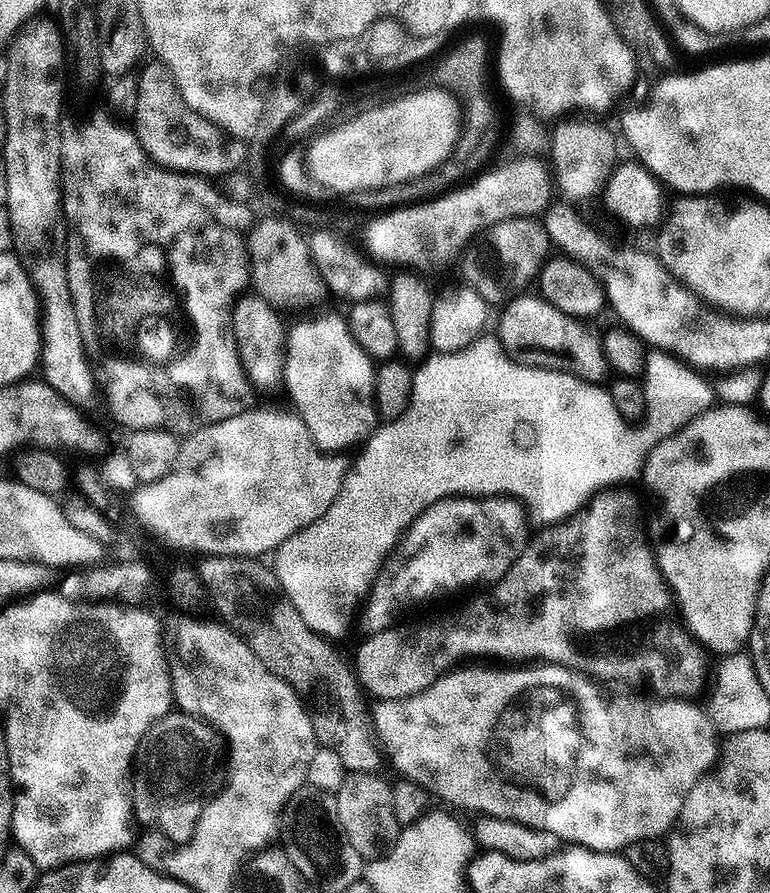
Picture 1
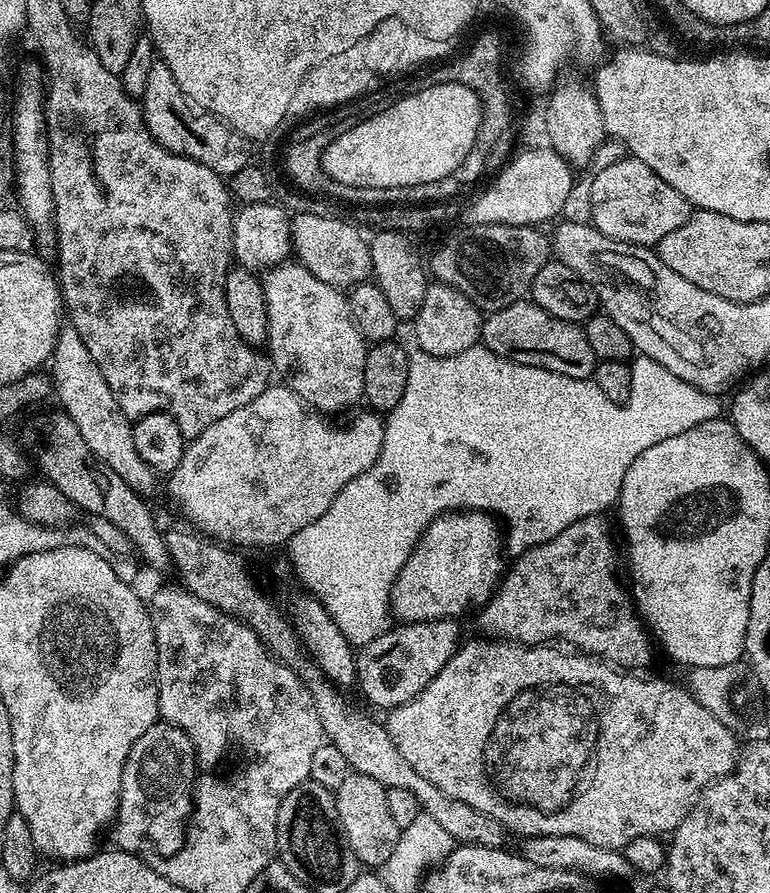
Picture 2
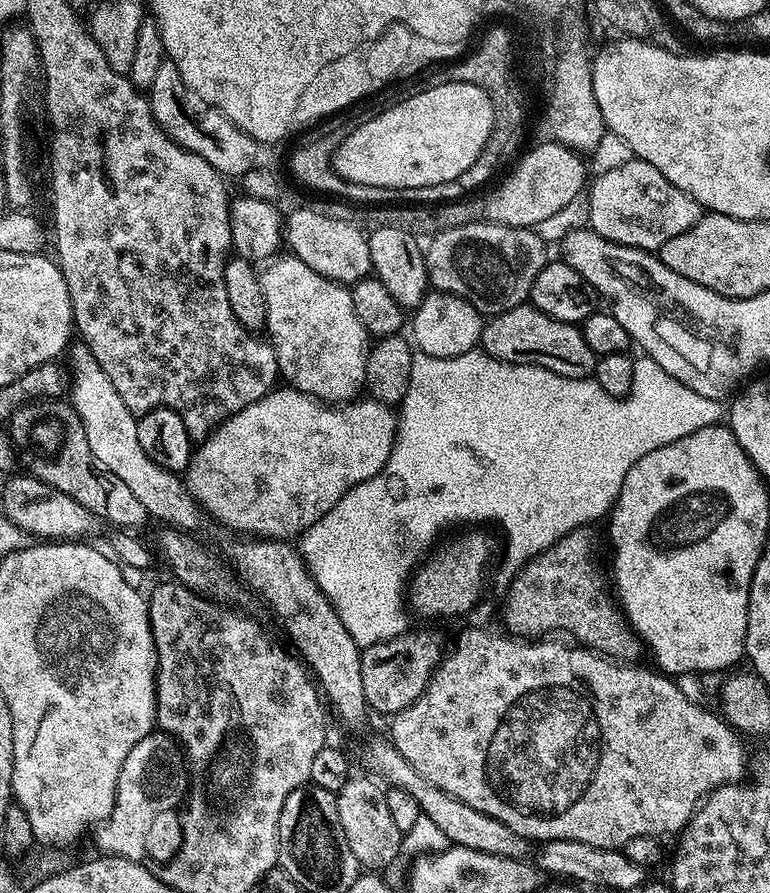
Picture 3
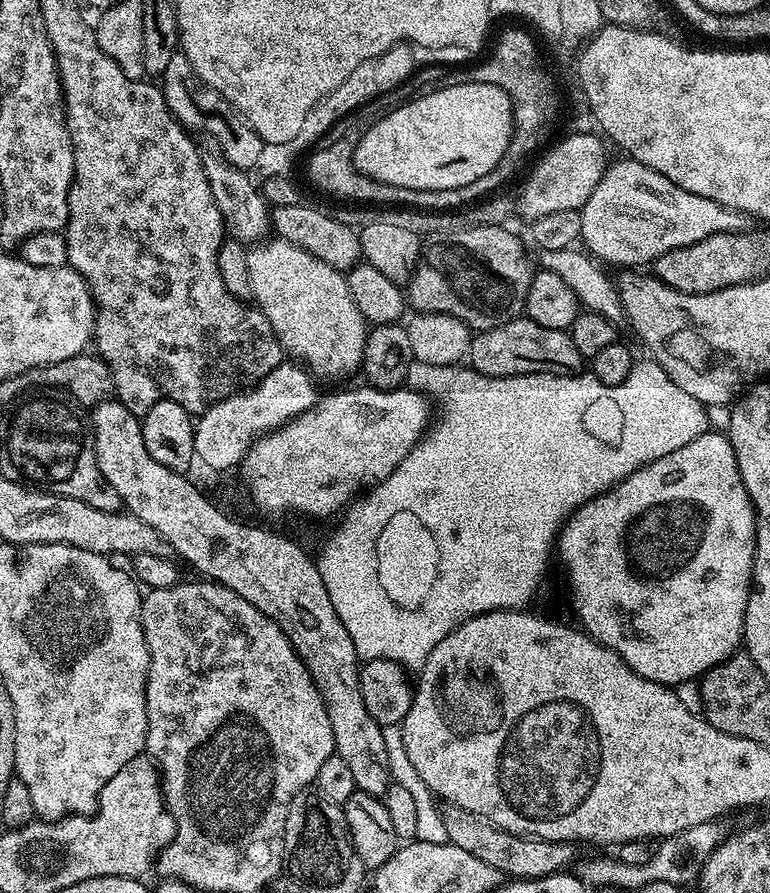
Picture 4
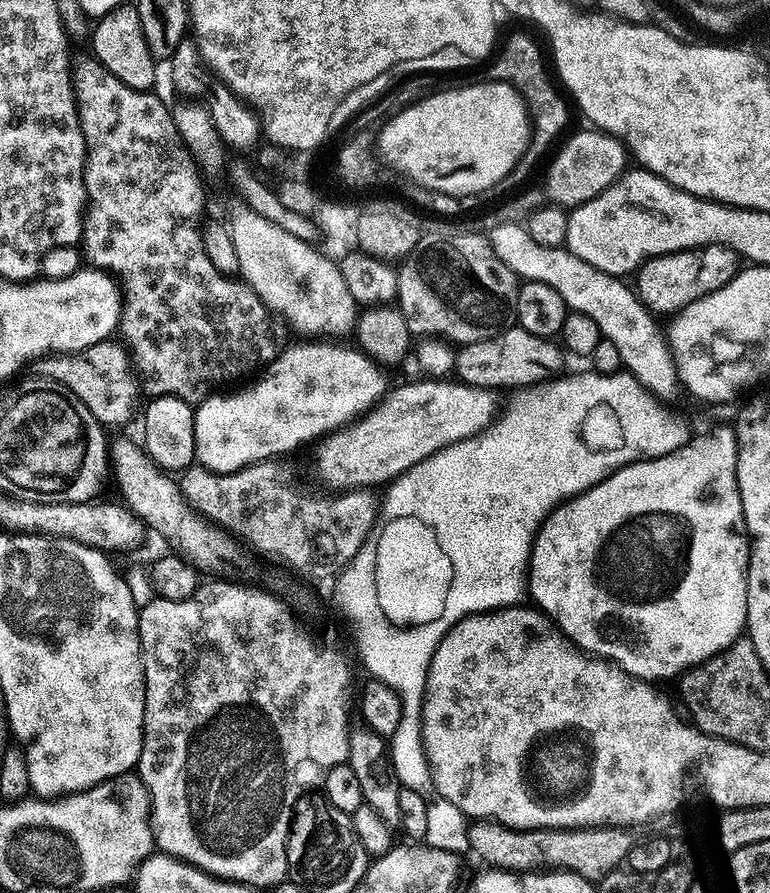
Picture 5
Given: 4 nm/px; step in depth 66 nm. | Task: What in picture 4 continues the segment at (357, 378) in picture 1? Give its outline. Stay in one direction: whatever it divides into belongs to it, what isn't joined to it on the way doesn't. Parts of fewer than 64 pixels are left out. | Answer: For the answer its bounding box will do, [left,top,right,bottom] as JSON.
[248,238,369,380]

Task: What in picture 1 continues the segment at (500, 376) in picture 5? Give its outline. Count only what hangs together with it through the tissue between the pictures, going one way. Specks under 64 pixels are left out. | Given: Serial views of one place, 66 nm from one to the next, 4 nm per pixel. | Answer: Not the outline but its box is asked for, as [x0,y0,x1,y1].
[494,294,609,384]

